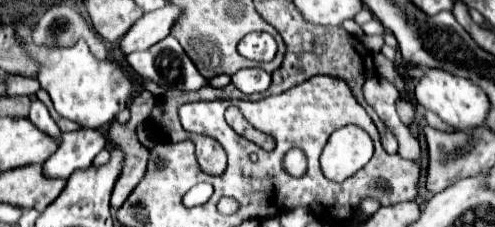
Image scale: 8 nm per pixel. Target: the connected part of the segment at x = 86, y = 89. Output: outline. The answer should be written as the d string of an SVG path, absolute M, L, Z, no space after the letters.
M26 24L16 28L16 34L24 42L26 52L40 64L38 82L50 94L56 112L68 120L78 122L84 128L102 128L112 122L114 116L124 110L124 104L128 104L132 98L130 84L124 86L124 74L118 68L108 66L108 60L98 62L90 54L86 42L78 42L72 48L36 46L32 42L32 30L34 26Z

